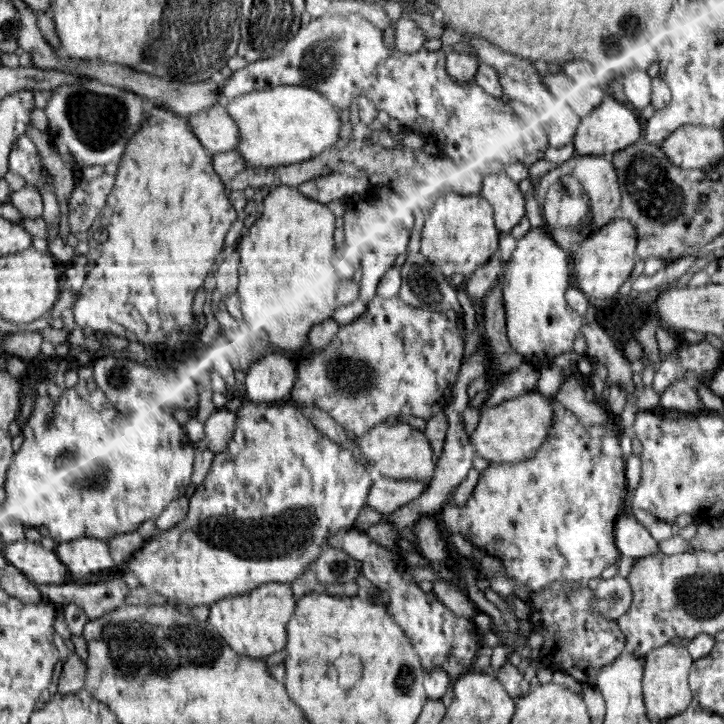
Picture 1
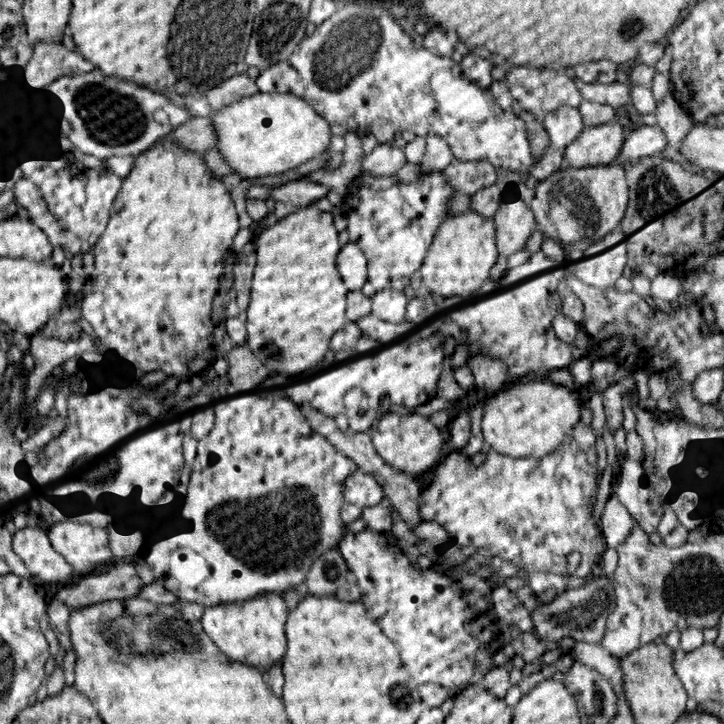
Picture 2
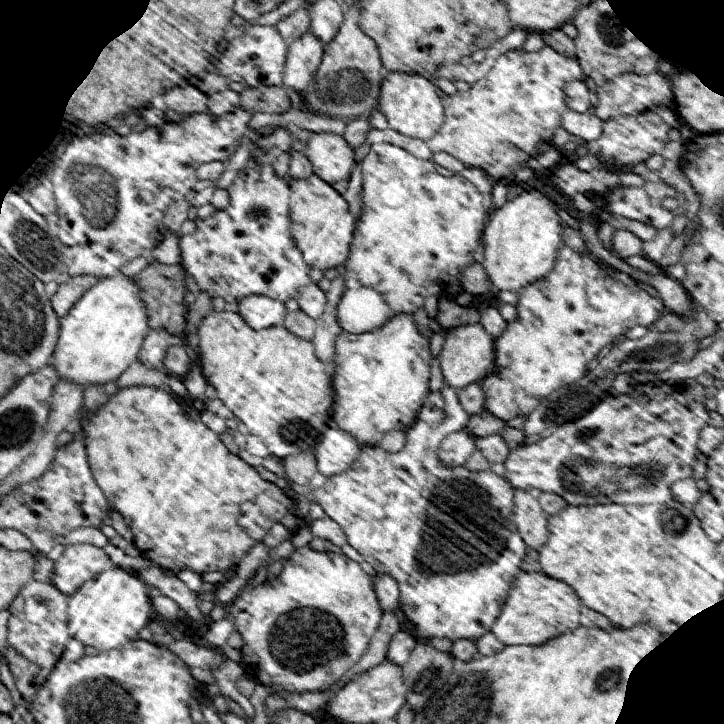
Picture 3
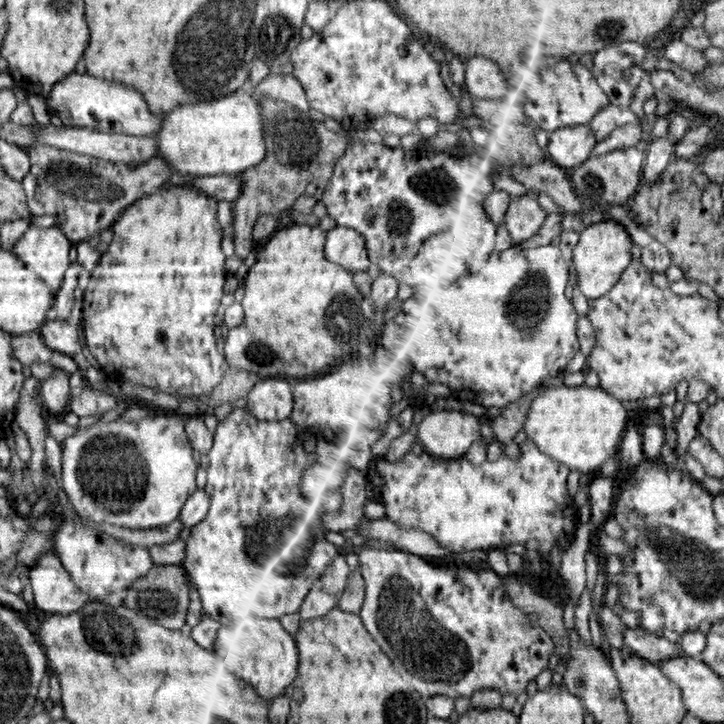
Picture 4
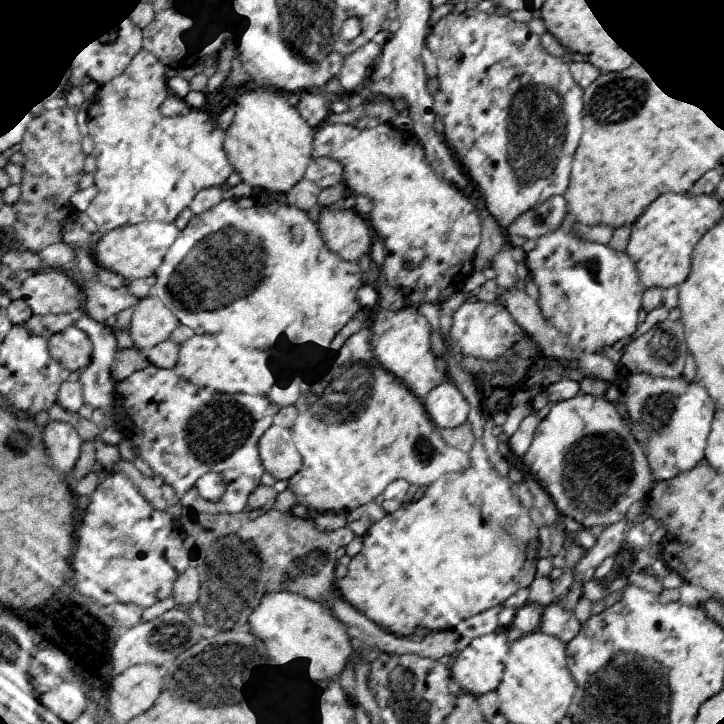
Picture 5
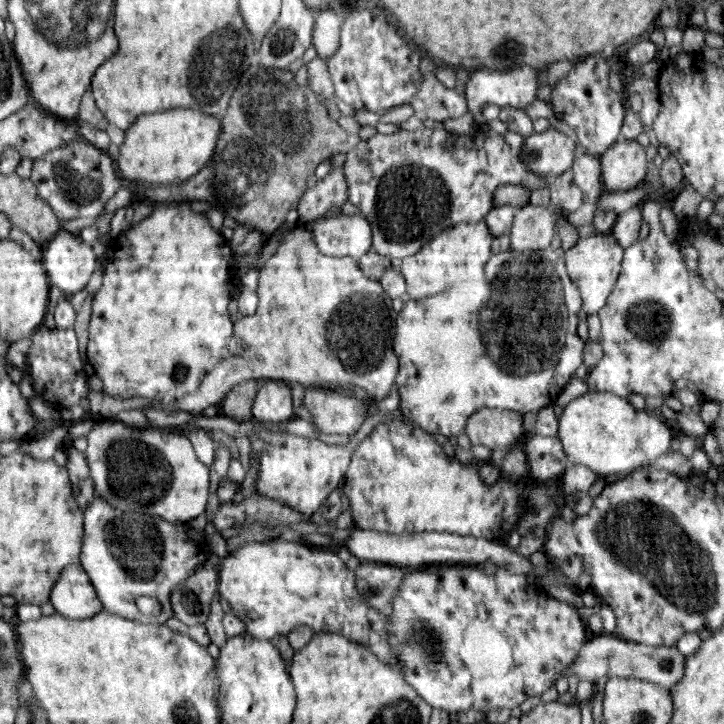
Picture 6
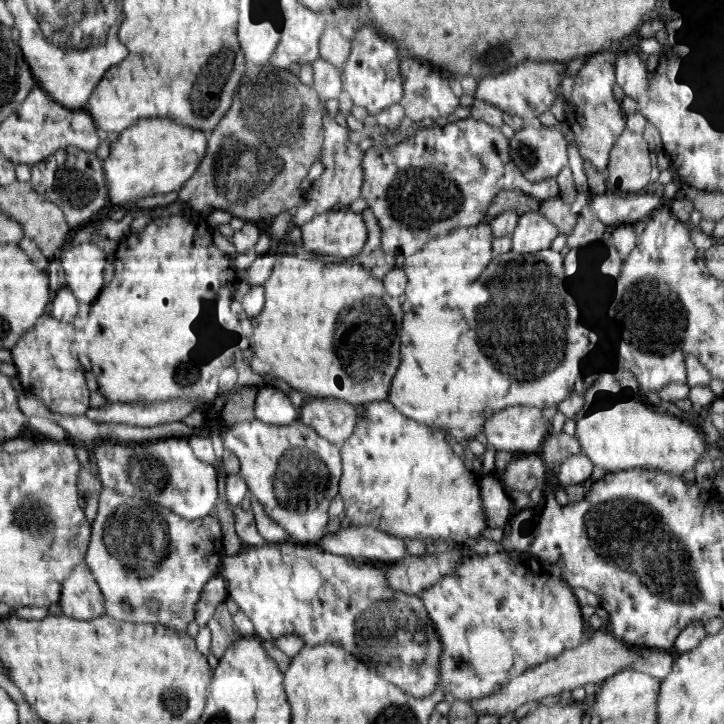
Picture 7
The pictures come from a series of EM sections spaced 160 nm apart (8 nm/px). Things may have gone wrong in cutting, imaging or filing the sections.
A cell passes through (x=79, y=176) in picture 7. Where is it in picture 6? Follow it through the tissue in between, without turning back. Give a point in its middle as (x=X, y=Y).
(x=77, y=180)

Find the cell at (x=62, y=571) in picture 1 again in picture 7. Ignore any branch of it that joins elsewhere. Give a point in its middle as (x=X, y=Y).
(x=82, y=598)

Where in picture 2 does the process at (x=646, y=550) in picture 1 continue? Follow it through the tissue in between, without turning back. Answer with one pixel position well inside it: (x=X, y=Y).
(x=617, y=522)

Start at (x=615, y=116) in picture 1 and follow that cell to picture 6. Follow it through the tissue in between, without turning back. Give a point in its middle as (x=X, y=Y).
(x=549, y=154)

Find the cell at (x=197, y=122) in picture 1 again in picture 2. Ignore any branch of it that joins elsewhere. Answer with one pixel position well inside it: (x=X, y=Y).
(x=199, y=135)

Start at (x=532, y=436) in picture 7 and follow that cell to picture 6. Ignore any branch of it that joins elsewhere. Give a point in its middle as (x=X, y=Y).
(x=493, y=429)

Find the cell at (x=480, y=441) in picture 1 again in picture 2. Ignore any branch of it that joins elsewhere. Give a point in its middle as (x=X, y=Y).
(x=530, y=421)

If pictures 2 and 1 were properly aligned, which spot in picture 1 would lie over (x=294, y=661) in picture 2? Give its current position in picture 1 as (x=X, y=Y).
(x=299, y=661)

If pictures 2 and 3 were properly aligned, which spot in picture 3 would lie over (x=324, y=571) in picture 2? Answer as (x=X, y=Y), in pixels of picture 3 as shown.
(x=519, y=511)

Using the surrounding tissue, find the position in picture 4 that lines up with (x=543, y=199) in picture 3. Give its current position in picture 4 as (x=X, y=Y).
(x=600, y=416)

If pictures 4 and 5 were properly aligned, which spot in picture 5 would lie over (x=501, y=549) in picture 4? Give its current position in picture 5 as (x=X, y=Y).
(x=419, y=133)

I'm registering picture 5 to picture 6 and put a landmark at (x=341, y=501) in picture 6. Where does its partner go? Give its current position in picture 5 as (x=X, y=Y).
(x=481, y=288)

